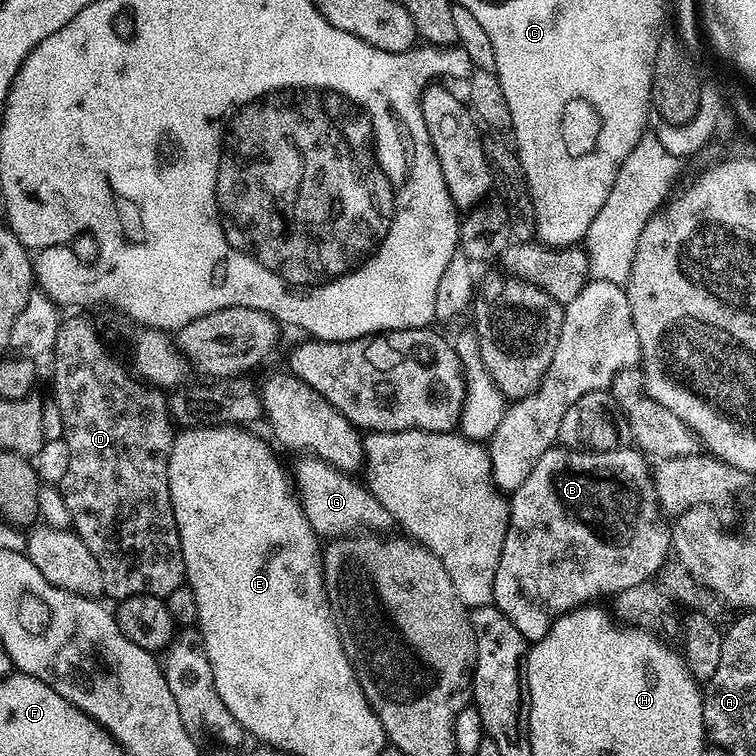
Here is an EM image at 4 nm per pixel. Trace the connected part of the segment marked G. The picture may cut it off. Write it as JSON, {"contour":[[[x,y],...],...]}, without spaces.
{"contour":[[[304,458],[294,468],[294,482],[298,487],[300,503],[316,535],[321,538],[332,538],[337,534],[356,534],[363,530],[368,534],[384,534],[394,521],[390,510],[374,498],[372,491],[363,483],[360,484],[349,473],[330,466],[324,460]]]}

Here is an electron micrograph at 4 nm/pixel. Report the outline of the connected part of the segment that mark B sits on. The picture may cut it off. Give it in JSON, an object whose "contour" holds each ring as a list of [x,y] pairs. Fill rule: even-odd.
{"contour":[[[554,446],[550,450],[546,450],[546,454],[542,454],[542,458],[538,458],[534,470],[530,470],[530,474],[526,474],[526,482],[522,482],[522,486],[518,486],[516,491],[511,493],[508,506],[508,529],[506,538],[502,542],[498,570],[494,574],[492,604],[498,610],[502,610],[502,614],[506,614],[506,618],[510,618],[510,622],[514,622],[518,634],[522,634],[525,640],[529,642],[541,640],[559,616],[565,616],[567,612],[572,612],[576,608],[591,605],[593,602],[599,601],[596,600],[599,596],[612,598],[618,592],[630,590],[630,586],[649,583],[663,568],[670,556],[670,528],[667,523],[664,525],[665,517],[656,501],[654,476],[651,471],[648,473],[647,463],[649,464],[649,461],[632,446],[615,448],[609,452],[589,452]]]}

